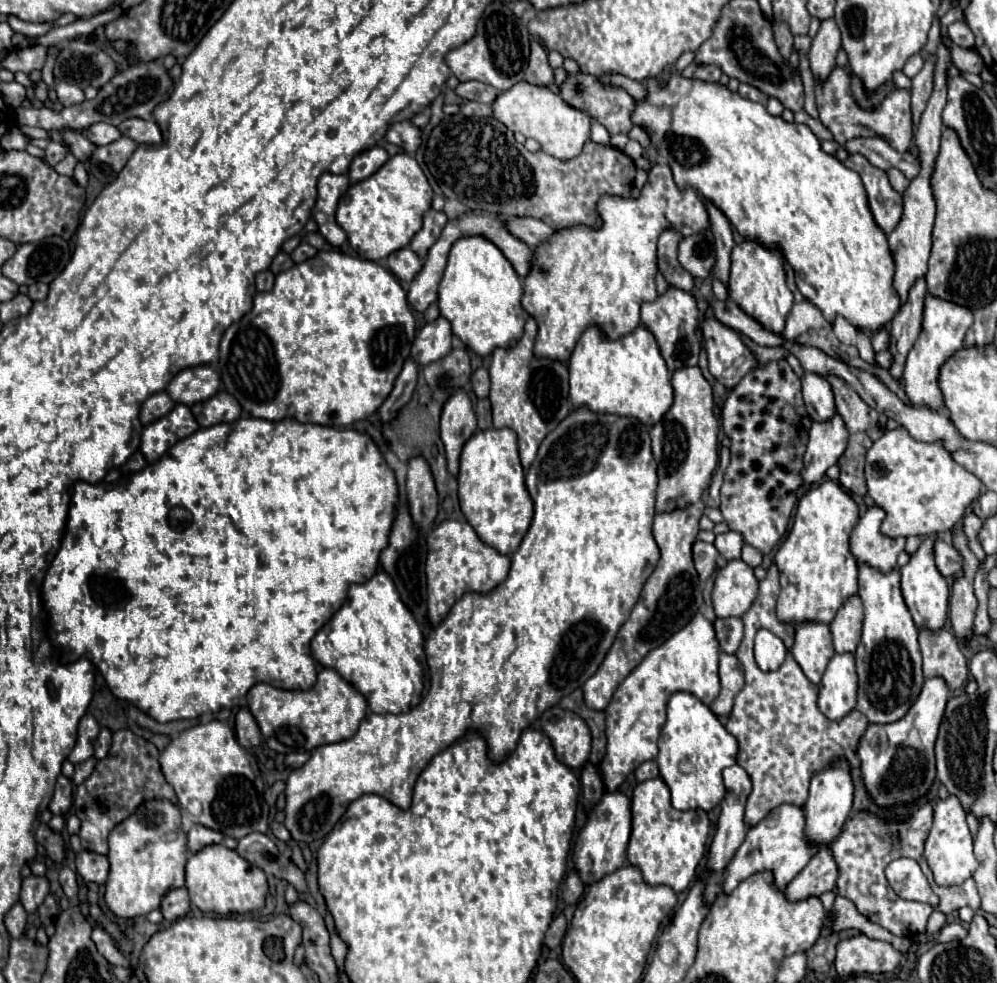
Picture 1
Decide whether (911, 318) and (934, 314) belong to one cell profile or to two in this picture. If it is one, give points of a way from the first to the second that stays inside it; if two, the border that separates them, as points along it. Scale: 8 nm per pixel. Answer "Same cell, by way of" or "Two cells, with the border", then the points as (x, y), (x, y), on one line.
Two cells, with the border (902, 380), (906, 358), (922, 329), (924, 300), (928, 294)

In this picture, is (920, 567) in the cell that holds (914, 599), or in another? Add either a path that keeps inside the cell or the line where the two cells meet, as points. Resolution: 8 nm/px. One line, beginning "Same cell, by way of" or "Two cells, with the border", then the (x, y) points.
Same cell, by way of (915, 598)

